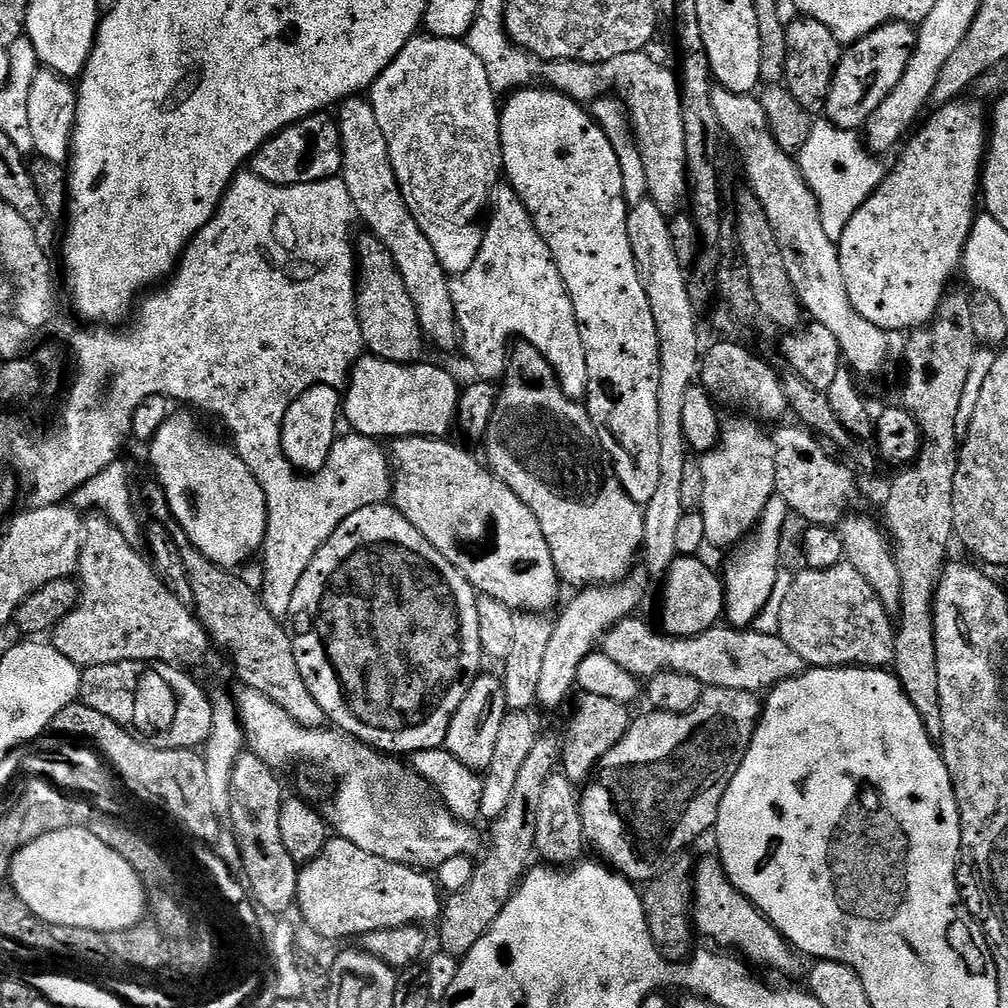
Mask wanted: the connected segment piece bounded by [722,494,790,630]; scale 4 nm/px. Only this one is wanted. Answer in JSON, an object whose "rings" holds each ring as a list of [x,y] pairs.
{"rings":[[[772,495],[770,502],[766,502],[766,510],[762,510],[760,521],[756,523],[754,531],[745,536],[739,544],[727,553],[728,565],[722,571],[724,586],[724,609],[727,623],[741,630],[751,627],[758,614],[770,602],[772,591],[776,585],[776,576],[782,567],[780,561],[780,535],[788,524],[790,509],[786,498]]]}

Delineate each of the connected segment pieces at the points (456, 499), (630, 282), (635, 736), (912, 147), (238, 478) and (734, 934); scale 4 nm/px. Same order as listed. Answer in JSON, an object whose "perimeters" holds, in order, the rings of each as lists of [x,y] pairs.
{"perimeters":[[[[406,436],[391,441],[390,461],[394,473],[391,503],[412,523],[414,530],[418,530],[418,534],[422,534],[422,538],[426,538],[426,542],[430,542],[430,546],[434,546],[434,550],[438,550],[442,554],[442,558],[446,558],[446,562],[450,562],[450,566],[457,568],[471,582],[477,593],[490,598],[498,598],[506,607],[513,610],[541,614],[551,613],[551,608],[555,606],[556,599],[560,596],[562,581],[560,575],[556,573],[554,558],[550,558],[550,546],[546,546],[546,534],[542,534],[542,526],[538,526],[538,518],[534,518],[534,514],[530,514],[526,502],[522,502],[522,498],[518,498],[518,494],[514,494],[514,490],[510,490],[510,486],[506,486],[481,461],[480,465],[470,453],[463,452],[458,445],[451,444],[450,441],[451,439],[448,438],[433,438],[431,436]]],[[[540,86],[521,88],[509,95],[500,108],[500,149],[502,150],[502,172],[507,183],[511,184],[520,201],[526,206],[538,234],[546,242],[550,254],[556,260],[562,282],[566,286],[568,296],[572,299],[574,314],[578,322],[578,330],[582,334],[582,346],[586,350],[586,366],[588,367],[588,395],[586,407],[596,427],[600,444],[605,454],[612,461],[612,469],[622,482],[626,494],[641,506],[654,498],[654,490],[658,490],[658,474],[660,473],[660,444],[658,443],[658,382],[660,381],[660,347],[658,346],[658,326],[654,326],[654,314],[650,314],[650,302],[646,302],[646,290],[642,290],[642,282],[638,274],[638,266],[634,262],[634,254],[630,250],[628,237],[628,209],[622,190],[622,166],[618,166],[618,154],[610,146],[596,121],[587,111],[584,112],[577,101],[565,96],[563,92],[545,90]]],[[[705,688],[698,706],[680,716],[652,710],[649,716],[640,716],[637,720],[635,717],[618,746],[600,759],[594,778],[589,779],[579,793],[584,838],[600,851],[599,859],[628,880],[647,882],[659,876],[669,861],[687,849],[684,848],[687,844],[694,843],[703,832],[711,833],[726,786],[730,786],[734,774],[738,774],[738,766],[742,766],[742,758],[746,758],[746,750],[760,725],[761,711],[762,700],[755,692]]],[[[966,99],[939,105],[937,112],[923,121],[924,128],[917,127],[907,137],[900,161],[887,169],[876,192],[858,206],[854,218],[846,222],[846,230],[840,235],[841,268],[850,302],[858,314],[886,333],[907,333],[935,320],[952,275],[961,271],[964,247],[978,215],[982,165],[990,143],[986,108],[976,100]]],[[[188,410],[173,411],[150,441],[152,468],[160,479],[159,487],[173,520],[179,522],[194,547],[218,567],[236,570],[264,547],[268,529],[266,494],[240,455],[227,443],[215,444],[191,414]]],[[[715,855],[694,864],[694,899],[692,901],[694,928],[713,945],[735,950],[749,965],[761,964],[776,972],[792,972],[796,968],[797,953],[783,934],[746,897],[728,881],[728,876]]]]}

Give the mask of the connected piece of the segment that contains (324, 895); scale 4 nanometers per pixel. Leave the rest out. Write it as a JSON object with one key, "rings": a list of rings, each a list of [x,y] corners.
{"rings":[[[328,839],[322,854],[318,854],[318,858],[314,858],[309,864],[303,865],[299,874],[295,907],[300,910],[304,923],[308,924],[311,930],[316,930],[318,934],[335,942],[342,942],[347,936],[362,938],[367,932],[401,928],[407,924],[435,925],[442,911],[441,889],[427,871],[390,862],[374,854],[366,854],[366,850],[358,850],[358,846],[354,846],[354,842],[349,840]]]}

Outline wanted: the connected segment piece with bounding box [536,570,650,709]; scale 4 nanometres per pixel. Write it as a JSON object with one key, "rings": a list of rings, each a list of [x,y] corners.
{"rings":[[[636,570],[633,571],[631,574],[624,577],[623,580],[620,581],[619,584],[602,584],[599,586],[593,586],[590,588],[585,588],[583,590],[577,591],[575,593],[576,596],[573,598],[572,601],[568,604],[568,609],[565,610],[564,613],[561,614],[560,617],[555,617],[554,623],[552,625],[552,633],[550,634],[550,646],[546,646],[546,658],[542,662],[542,679],[538,681],[538,698],[536,699],[537,705],[542,709],[544,708],[556,708],[559,706],[560,703],[563,702],[564,699],[567,698],[568,695],[571,694],[571,692],[574,692],[574,689],[576,688],[576,671],[578,670],[578,666],[582,666],[582,662],[588,655],[590,655],[591,652],[597,651],[598,645],[603,641],[604,635],[606,635],[610,629],[614,627],[615,624],[618,622],[622,622],[623,620],[629,619],[633,615],[632,612],[635,610],[636,607],[639,606],[640,603],[644,600],[644,591],[648,588],[648,583],[650,583],[649,577],[645,575],[643,571]]]}

